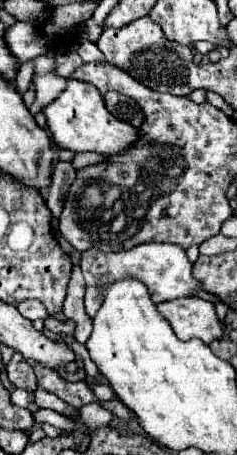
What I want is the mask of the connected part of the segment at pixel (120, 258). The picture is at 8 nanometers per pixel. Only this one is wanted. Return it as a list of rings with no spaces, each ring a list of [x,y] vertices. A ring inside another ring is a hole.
[[[140,244],[138,248],[130,248],[126,252],[98,252],[98,248],[90,248],[82,252],[82,262],[80,268],[84,272],[86,280],[86,312],[90,318],[96,316],[102,296],[98,296],[98,280],[120,280],[122,276],[136,278],[148,286],[150,298],[154,304],[168,302],[174,298],[190,296],[192,290],[198,290],[200,284],[192,276],[192,264],[186,258],[186,252],[182,248],[176,248],[174,244]]]

